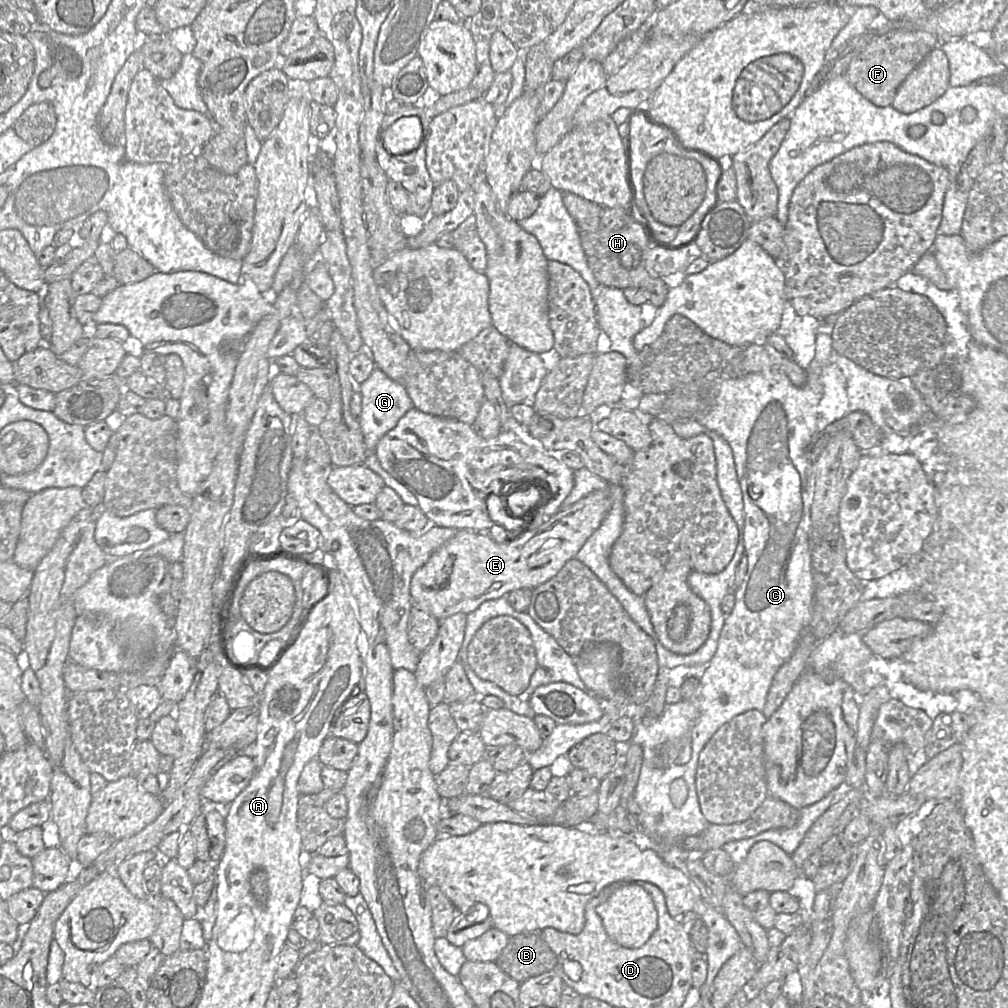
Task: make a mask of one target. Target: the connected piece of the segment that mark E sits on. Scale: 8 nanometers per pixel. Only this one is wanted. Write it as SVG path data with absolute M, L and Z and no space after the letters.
M608 486L606 489L589 493L567 508L561 508L538 528L525 531L507 543L495 542L488 533L459 530L413 574L410 583L413 603L425 604L428 611L441 621L459 612L469 614L483 602L498 599L513 590L533 589L555 576L562 566L573 558L610 509L611 493Z

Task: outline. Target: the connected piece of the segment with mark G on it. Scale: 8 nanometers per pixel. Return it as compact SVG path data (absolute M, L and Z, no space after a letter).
M375 367L368 379L360 385L357 385L357 389L362 396L362 413L359 418L359 424L367 448L367 458L364 465L377 473L384 480L386 486L395 490L404 504L418 506L418 500L415 495L381 467L375 454L379 440L397 425L400 418L403 417L407 411L414 407L404 384L392 380L382 370Z

